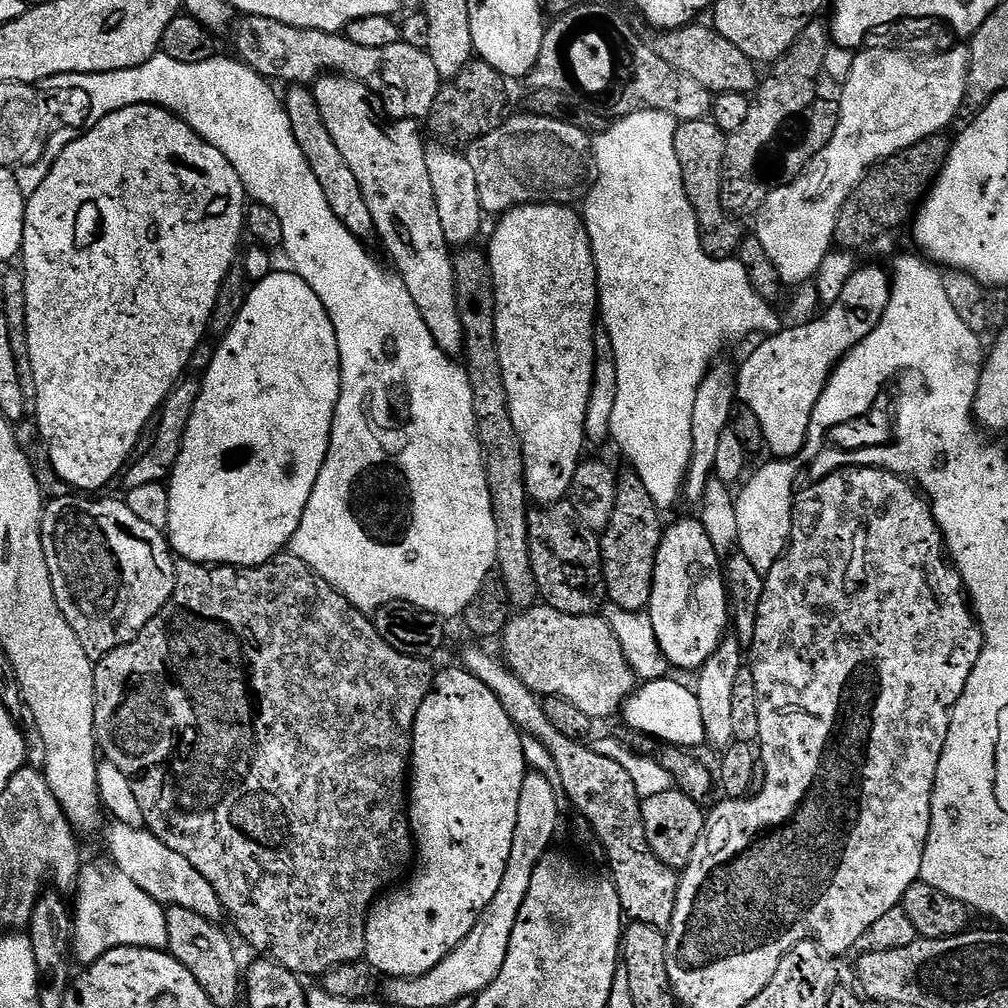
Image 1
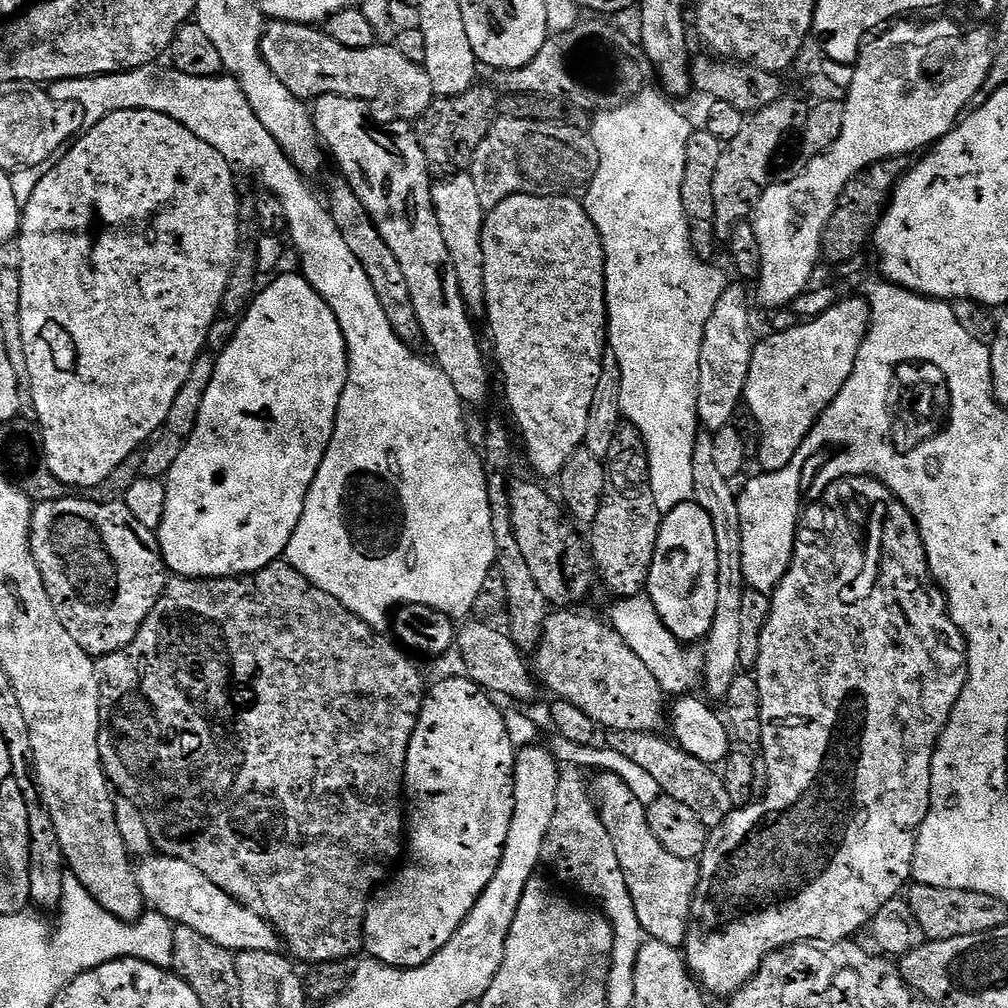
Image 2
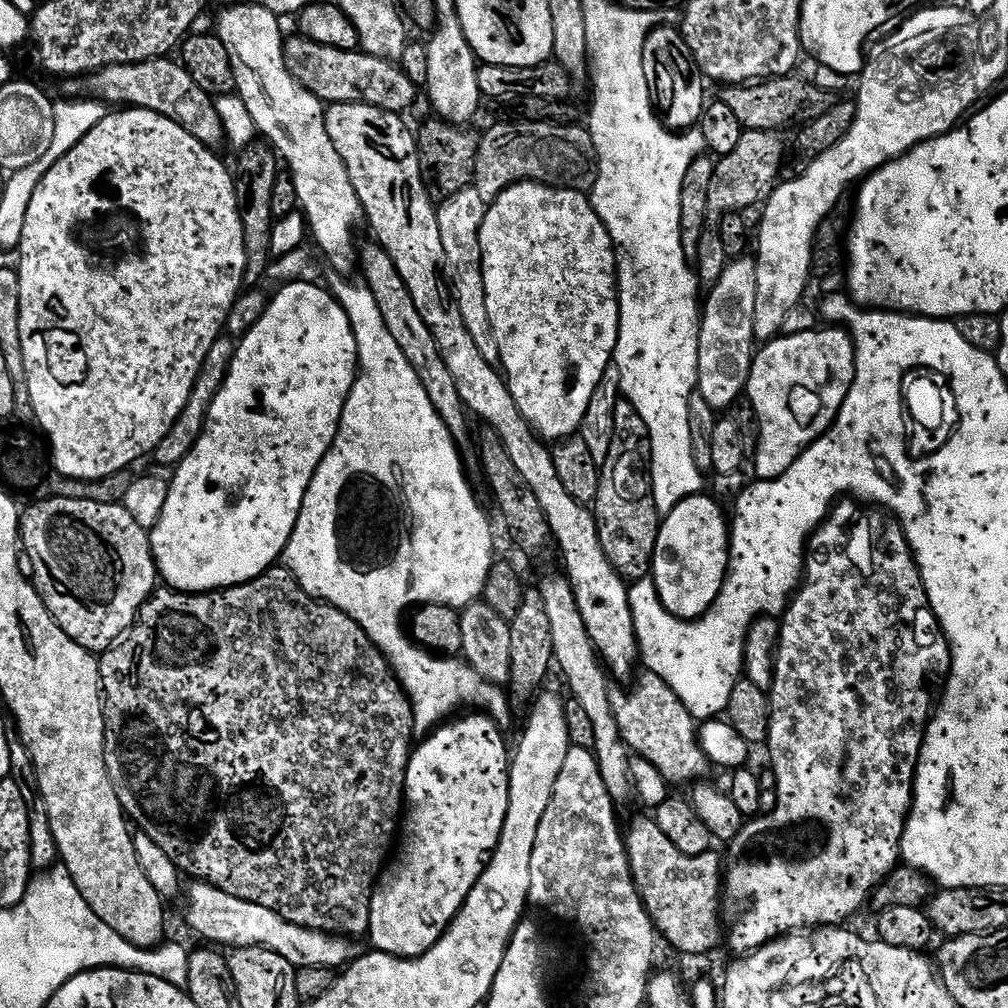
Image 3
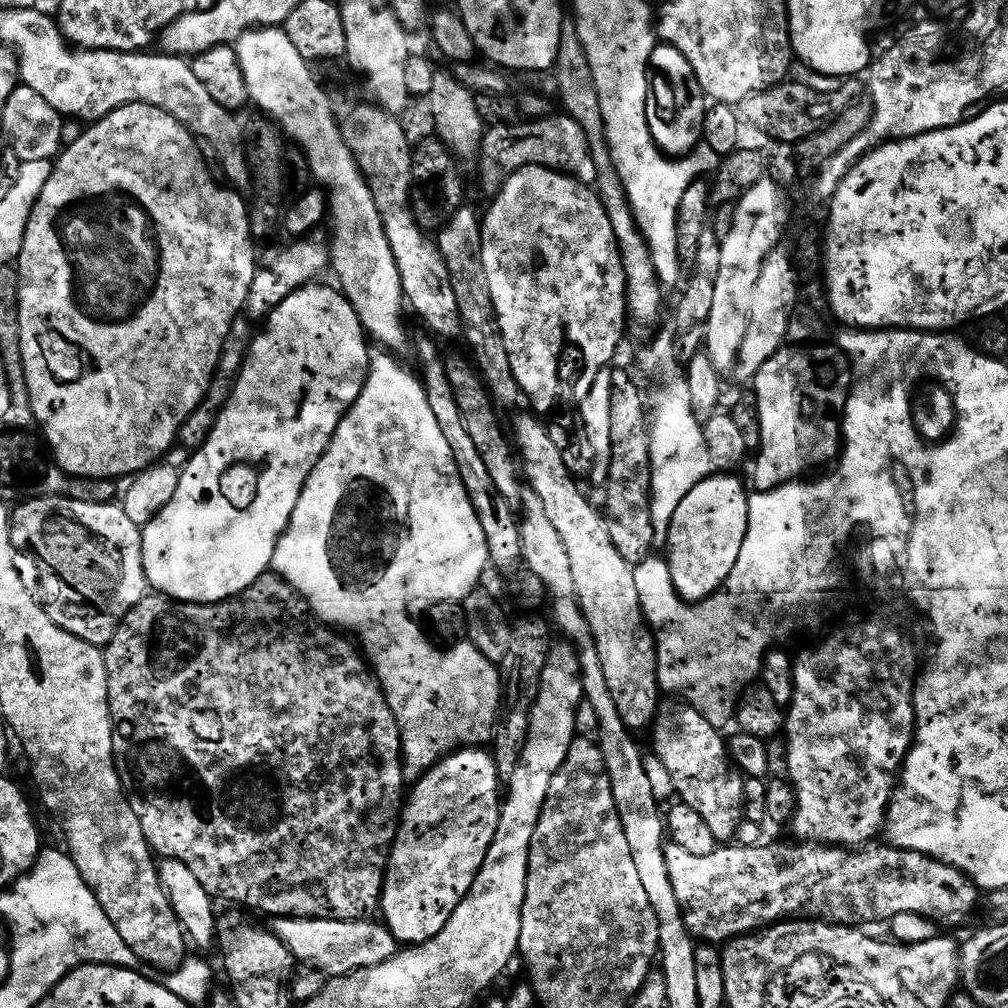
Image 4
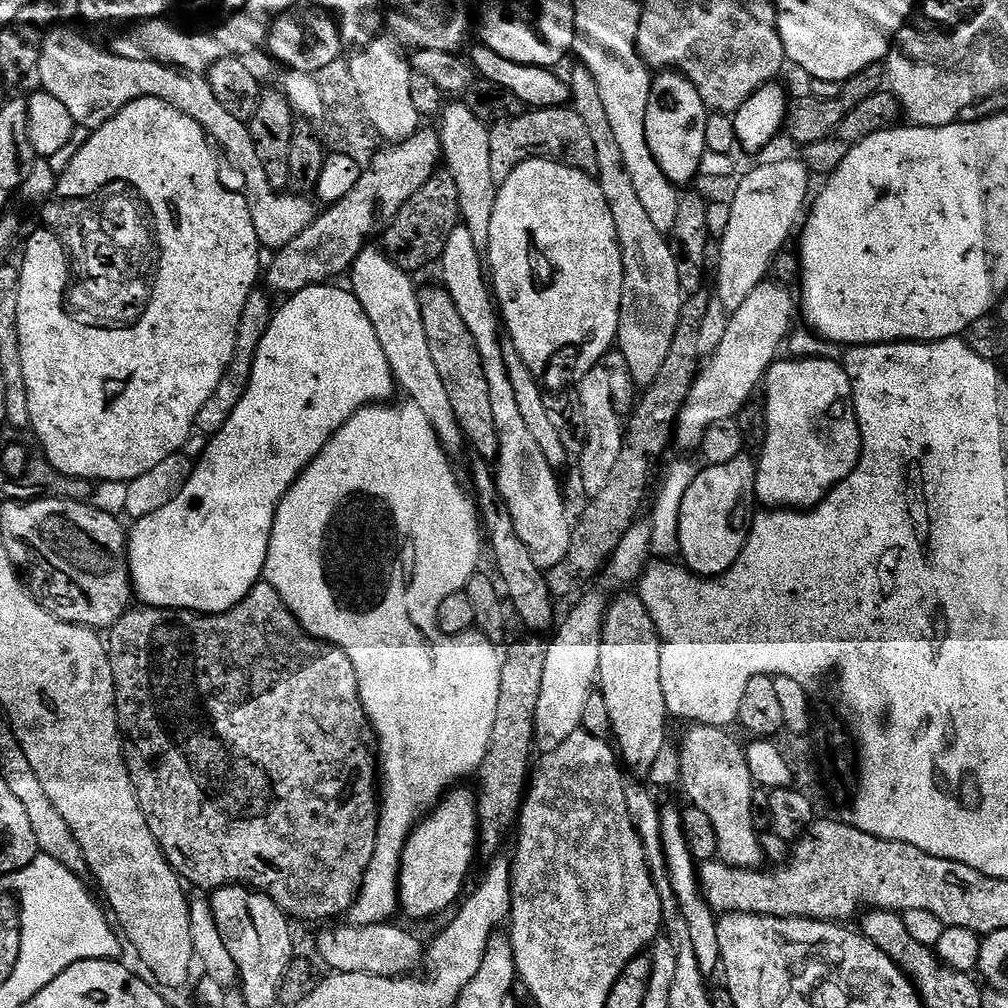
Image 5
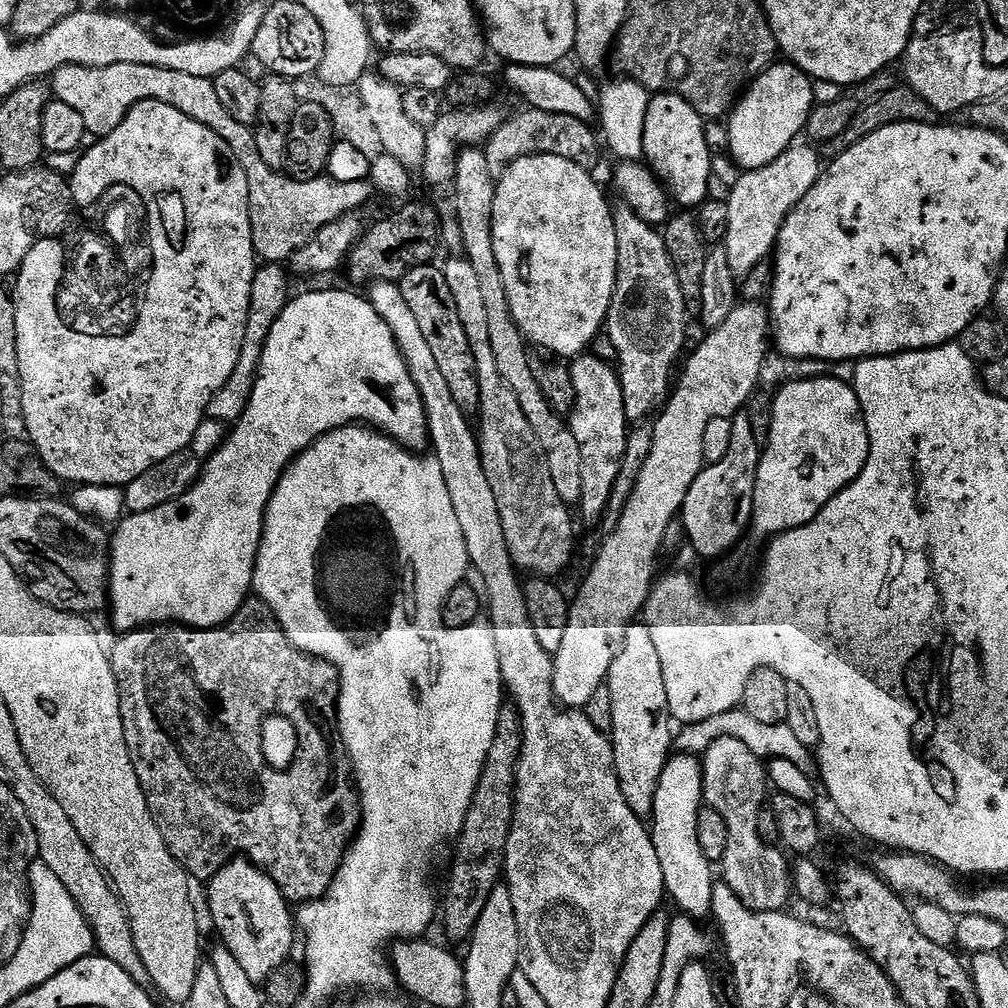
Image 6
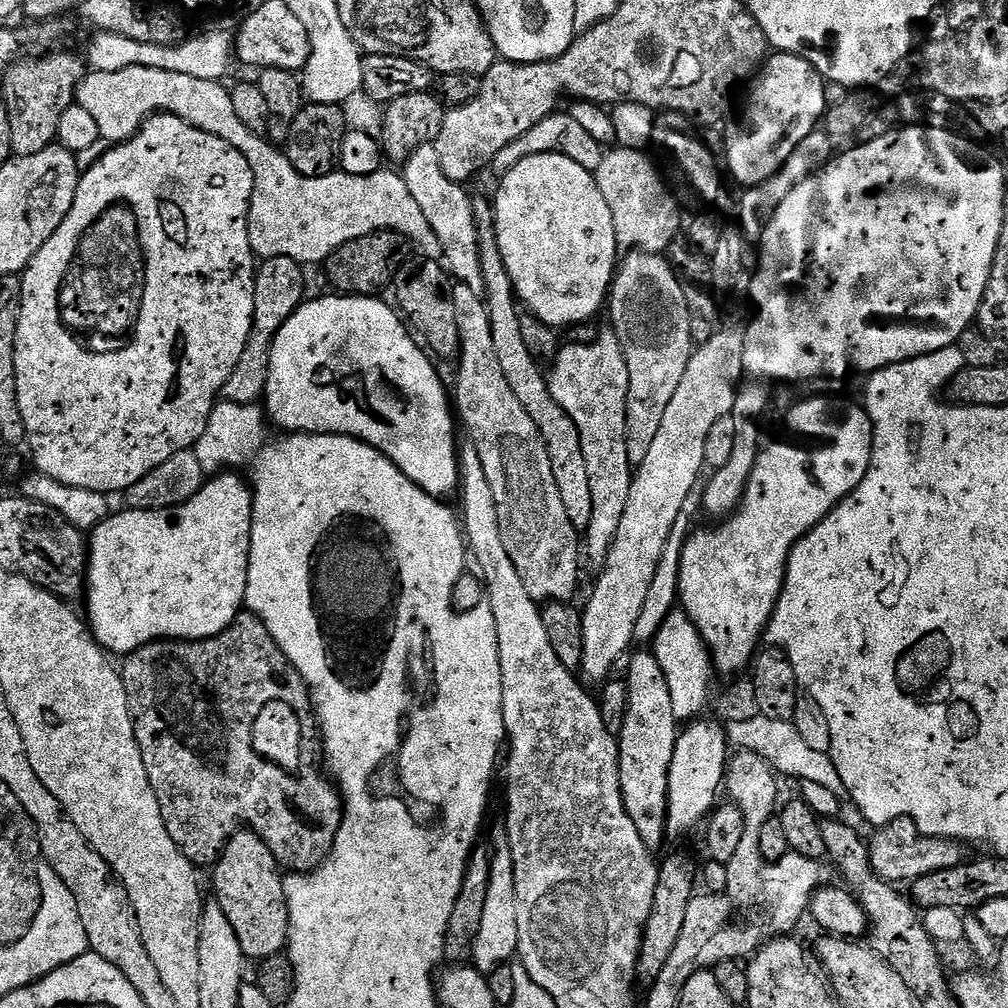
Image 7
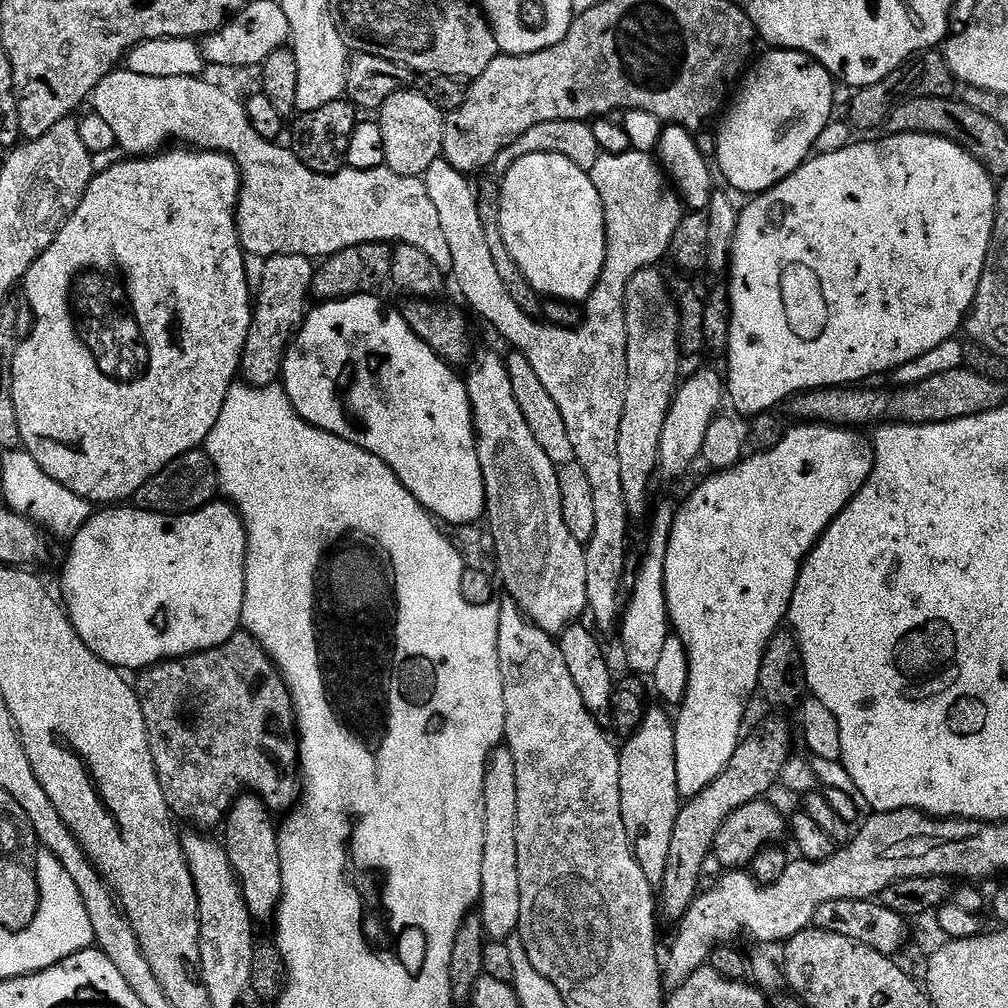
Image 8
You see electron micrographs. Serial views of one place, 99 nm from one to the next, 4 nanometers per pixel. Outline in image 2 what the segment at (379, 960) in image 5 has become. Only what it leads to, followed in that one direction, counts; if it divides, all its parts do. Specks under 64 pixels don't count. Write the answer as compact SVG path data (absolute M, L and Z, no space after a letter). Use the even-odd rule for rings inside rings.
M152 854L141 859L135 865L134 871L138 886L142 890L145 905L151 911L162 914L167 920L171 920L173 925L190 926L190 930L198 930L198 934L210 938L210 942L218 942L218 946L222 946L233 954L281 951L280 935L276 933L276 929L272 925L267 924L258 914L254 914L254 910L242 906L230 894L226 894L226 890L214 886L214 882L210 882L210 878L206 878L206 874L202 874L202 870L194 870L194 866L190 866L190 862L182 862L173 856Z

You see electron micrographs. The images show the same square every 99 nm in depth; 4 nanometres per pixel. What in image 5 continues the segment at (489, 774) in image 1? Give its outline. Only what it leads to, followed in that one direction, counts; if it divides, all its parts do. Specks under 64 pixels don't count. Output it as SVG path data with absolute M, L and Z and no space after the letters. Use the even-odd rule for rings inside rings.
M468 786L451 789L417 824L404 847L400 859L400 908L412 920L428 920L446 911L452 903L455 905L472 872L472 863L478 860L477 793L464 787Z

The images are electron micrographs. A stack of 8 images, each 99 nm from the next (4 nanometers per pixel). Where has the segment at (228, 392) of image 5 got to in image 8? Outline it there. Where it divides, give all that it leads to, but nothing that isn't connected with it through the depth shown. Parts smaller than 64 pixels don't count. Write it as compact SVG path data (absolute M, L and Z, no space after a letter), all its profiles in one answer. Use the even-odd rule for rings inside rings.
M282 254L265 259L262 278L254 292L250 330L246 334L246 346L240 359L238 376L243 383L265 388L281 379L285 351L303 324L309 307L313 271L313 261L307 256Z

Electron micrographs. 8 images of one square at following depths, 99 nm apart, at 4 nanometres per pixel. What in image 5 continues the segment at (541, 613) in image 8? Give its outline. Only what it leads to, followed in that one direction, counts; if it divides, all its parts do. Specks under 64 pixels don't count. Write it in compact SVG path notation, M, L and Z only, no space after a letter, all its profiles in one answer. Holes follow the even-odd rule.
M458 226L454 234L446 238L446 250L440 255L438 268L444 271L443 288L450 298L454 298L454 306L458 306L462 322L466 322L466 330L474 334L476 349L482 358L482 370L486 370L490 407L500 443L500 456L494 461L496 485L502 498L506 498L510 518L514 518L514 530L518 530L518 538L522 538L526 550L530 550L530 558L534 558L539 568L553 568L566 558L570 550L574 524L568 521L568 508L564 505L560 484L556 481L557 469L546 462L546 454L542 454L538 442L534 442L534 434L530 434L519 410L510 374L506 374L506 362L502 358L502 321L494 293L486 279L485 257L482 250L474 246L470 230Z

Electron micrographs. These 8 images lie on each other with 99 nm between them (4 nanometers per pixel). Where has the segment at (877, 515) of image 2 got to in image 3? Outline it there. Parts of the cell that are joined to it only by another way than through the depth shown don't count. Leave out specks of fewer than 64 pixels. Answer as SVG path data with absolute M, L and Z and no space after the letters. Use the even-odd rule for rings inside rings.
M841 499L828 513L827 520L813 532L806 549L802 583L789 600L780 620L780 642L776 649L776 665L770 689L772 717L766 741L768 756L772 759L770 771L776 776L776 804L763 814L749 819L738 836L727 845L726 860L732 865L729 868L727 865L722 876L723 891L736 895L736 925L732 933L726 936L726 944L728 940L736 954L761 948L763 944L779 940L785 934L815 930L821 926L843 925L848 922L844 920L850 919L863 904L867 905L871 901L873 892L902 860L900 843L916 795L916 764L920 761L924 736L934 711L932 688L924 683L931 678L932 672L944 678L952 671L952 647L932 612L920 567L916 565L912 547L904 537L904 529L887 515L868 517L859 507L863 508L855 499Z

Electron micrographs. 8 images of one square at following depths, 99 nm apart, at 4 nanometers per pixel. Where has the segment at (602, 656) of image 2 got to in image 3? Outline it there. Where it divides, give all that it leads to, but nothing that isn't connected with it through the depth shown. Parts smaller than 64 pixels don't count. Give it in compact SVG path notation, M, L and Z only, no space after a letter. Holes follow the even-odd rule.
M644 670L639 676L640 681L629 692L612 692L612 709L624 743L639 759L650 761L669 785L688 786L703 781L708 776L710 761L700 745L698 721L658 674Z

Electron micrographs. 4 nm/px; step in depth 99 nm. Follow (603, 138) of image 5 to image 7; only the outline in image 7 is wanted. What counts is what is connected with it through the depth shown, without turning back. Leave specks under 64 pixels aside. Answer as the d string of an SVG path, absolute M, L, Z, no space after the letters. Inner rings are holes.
M632 250L619 261L606 301L606 312L612 315L611 331L615 332L630 370L630 386L626 402L626 450L633 466L646 458L666 406L678 391L682 374L690 362L694 345L691 338L691 314L683 284L671 263L655 252Z

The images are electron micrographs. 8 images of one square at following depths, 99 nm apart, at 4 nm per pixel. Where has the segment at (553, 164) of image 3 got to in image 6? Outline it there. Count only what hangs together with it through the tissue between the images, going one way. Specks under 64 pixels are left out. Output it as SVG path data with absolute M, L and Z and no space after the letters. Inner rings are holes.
M528 108L523 110L517 116L512 115L505 119L504 125L488 140L484 153L486 154L486 162L490 166L490 174L494 174L496 181L502 178L502 174L506 174L506 170L514 162L518 162L518 158L526 158L527 156L557 156L558 158L566 158L570 162L574 162L578 166L592 170L595 164L600 160L600 144L602 148L602 140L599 135L592 133L592 124L579 120L578 118L566 118L566 114L546 114L546 110L538 110L537 108Z

